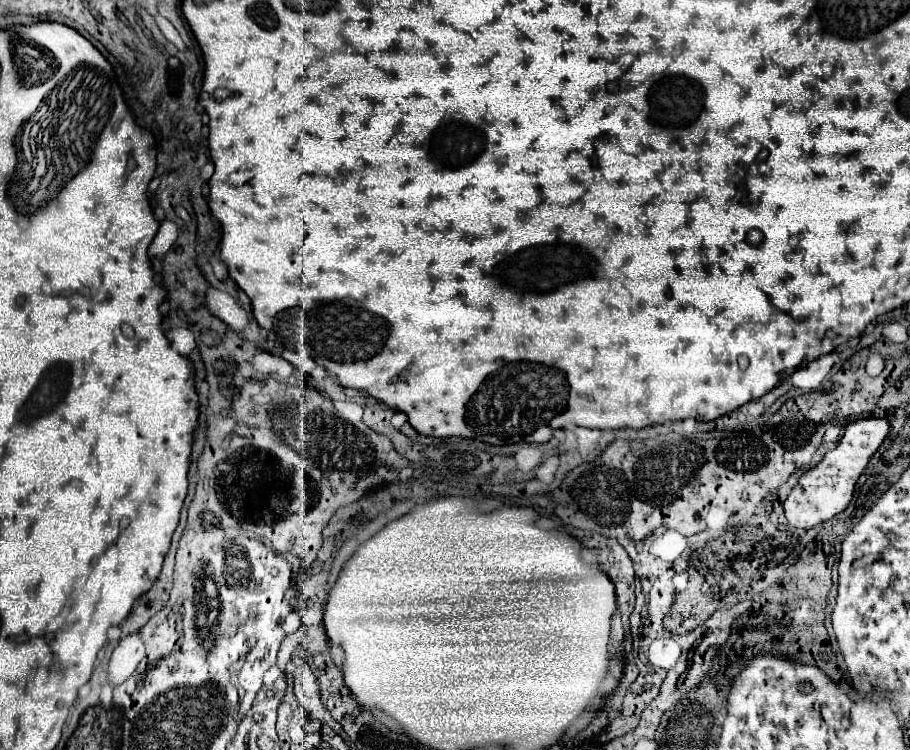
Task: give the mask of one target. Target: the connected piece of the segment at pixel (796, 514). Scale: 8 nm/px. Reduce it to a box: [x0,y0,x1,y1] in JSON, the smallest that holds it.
[784,418,890,528]

